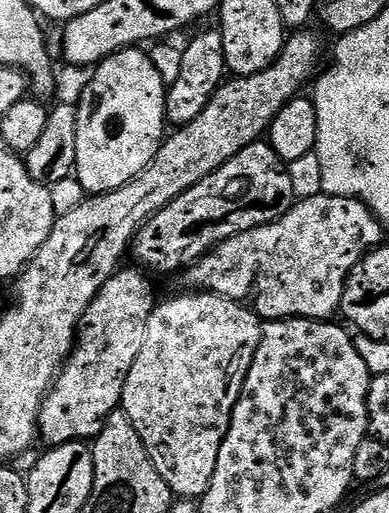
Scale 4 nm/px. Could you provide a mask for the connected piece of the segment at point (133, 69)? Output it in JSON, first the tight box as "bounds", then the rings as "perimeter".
{"bounds":[74,46,166,195],"perimeter":[[[139,46],[127,47],[125,51],[114,53],[109,59],[97,63],[91,75],[92,80],[85,85],[84,92],[80,95],[80,103],[78,102],[76,107],[78,153],[74,177],[88,195],[101,195],[126,185],[152,164],[152,158],[156,156],[166,138],[166,130],[164,131],[166,85],[162,77],[158,77],[158,69],[154,69],[151,54]]]}

